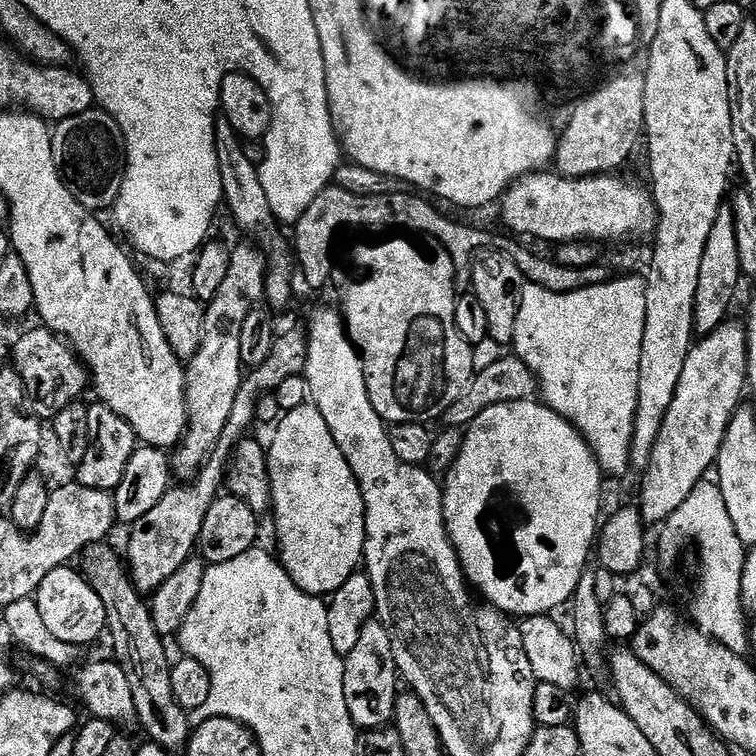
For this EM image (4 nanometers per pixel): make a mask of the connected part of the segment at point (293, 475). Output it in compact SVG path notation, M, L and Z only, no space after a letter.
M295 408L290 410L279 418L280 425L276 428L276 433L272 436L272 445L269 443L266 448L268 458L268 482L272 491L272 500L270 503L271 515L276 515L276 538L280 542L279 563L288 574L288 579L300 589L301 592L309 596L327 597L329 594L336 593L340 587L350 577L358 572L362 564L364 554L364 494L361 491L356 477L352 475L352 470L342 450L338 446L338 442L334 442L334 438L330 434L330 426L322 423L319 415L304 416L306 414L304 408Z

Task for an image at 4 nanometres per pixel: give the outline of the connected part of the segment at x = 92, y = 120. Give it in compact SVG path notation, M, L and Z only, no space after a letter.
M89 110L59 121L51 129L51 134L54 166L73 198L93 214L100 214L103 208L111 209L116 202L114 194L120 194L126 171L126 152L122 147L122 136L112 117L103 110Z

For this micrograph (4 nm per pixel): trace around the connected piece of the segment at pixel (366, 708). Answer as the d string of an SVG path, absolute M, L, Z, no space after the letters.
M372 618L365 623L358 636L358 644L348 656L343 657L344 662L344 697L346 698L346 710L350 710L350 718L357 729L371 730L385 727L393 719L397 711L396 705L396 680L398 684L398 673L396 671L396 659L390 646L390 634L380 624L379 620Z

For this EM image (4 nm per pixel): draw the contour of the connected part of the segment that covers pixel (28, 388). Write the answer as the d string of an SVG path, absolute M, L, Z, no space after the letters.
M43 326L21 333L13 346L12 360L24 379L23 391L27 393L26 406L29 406L27 409L40 420L53 419L62 409L77 401L85 386L88 386L87 371L82 367L75 351Z

